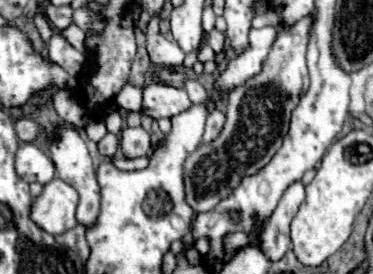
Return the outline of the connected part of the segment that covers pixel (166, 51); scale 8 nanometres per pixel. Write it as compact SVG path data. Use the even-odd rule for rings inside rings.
M156 17L150 19L148 23L148 33L146 33L146 47L148 47L148 55L150 55L150 61L154 65L164 65L164 67L176 67L176 65L182 65L184 61L184 51L174 43L174 41L168 41L160 35L158 31L158 21Z

